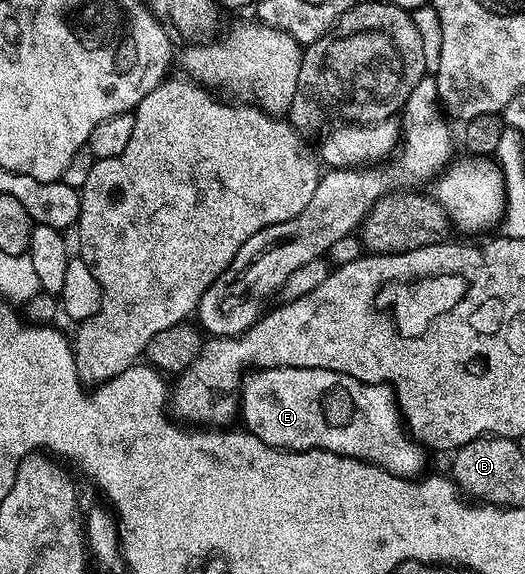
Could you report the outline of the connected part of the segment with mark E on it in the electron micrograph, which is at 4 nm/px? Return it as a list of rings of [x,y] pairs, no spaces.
[[[282,367],[280,369],[254,369],[247,372],[240,382],[240,421],[243,421],[241,424],[244,426],[245,432],[256,435],[264,443],[268,443],[271,449],[288,449],[291,451],[327,449],[345,457],[355,457],[361,461],[366,461],[370,465],[375,465],[392,475],[400,475],[401,477],[417,478],[423,472],[421,469],[425,467],[426,456],[428,456],[427,450],[408,432],[404,424],[404,418],[398,408],[398,399],[394,396],[394,390],[389,385],[369,385],[360,379],[352,379],[352,375],[344,375],[327,369]]]

